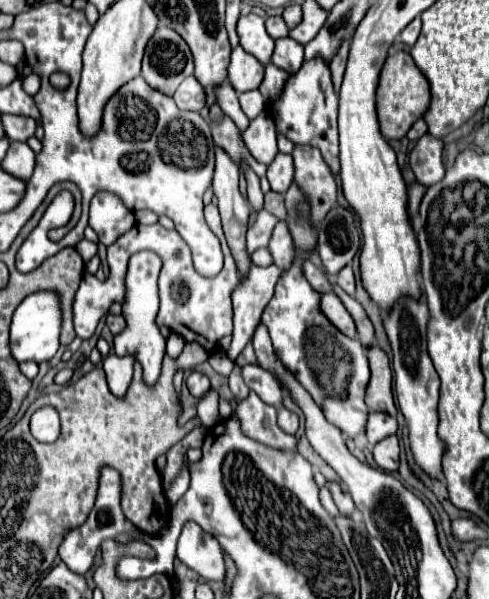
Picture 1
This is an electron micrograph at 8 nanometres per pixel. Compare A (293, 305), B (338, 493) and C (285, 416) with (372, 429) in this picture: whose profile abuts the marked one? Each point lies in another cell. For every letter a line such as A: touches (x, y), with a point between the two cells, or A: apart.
A: touches (365, 424)
B: apart
C: apart

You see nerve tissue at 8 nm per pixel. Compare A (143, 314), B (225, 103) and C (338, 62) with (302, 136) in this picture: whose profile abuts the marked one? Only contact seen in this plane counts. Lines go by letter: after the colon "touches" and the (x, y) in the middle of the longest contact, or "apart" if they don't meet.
A: apart
B: apart
C: touches (331, 76)

